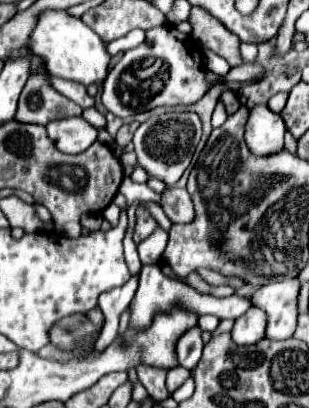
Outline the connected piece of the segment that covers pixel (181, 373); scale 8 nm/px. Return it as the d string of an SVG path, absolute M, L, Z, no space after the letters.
M182 366L176 368L176 370L170 370L168 374L170 374L170 392L174 392L178 386L182 386L184 380L190 376L190 372L186 368L182 368Z

